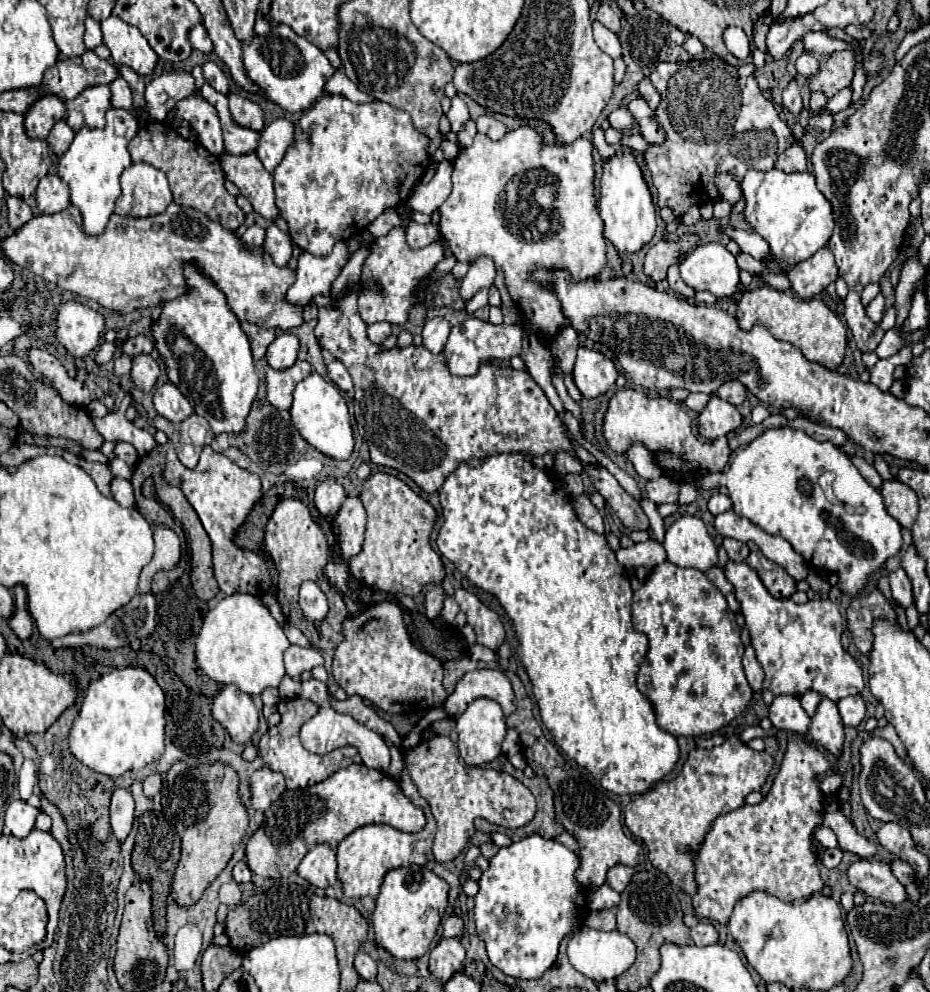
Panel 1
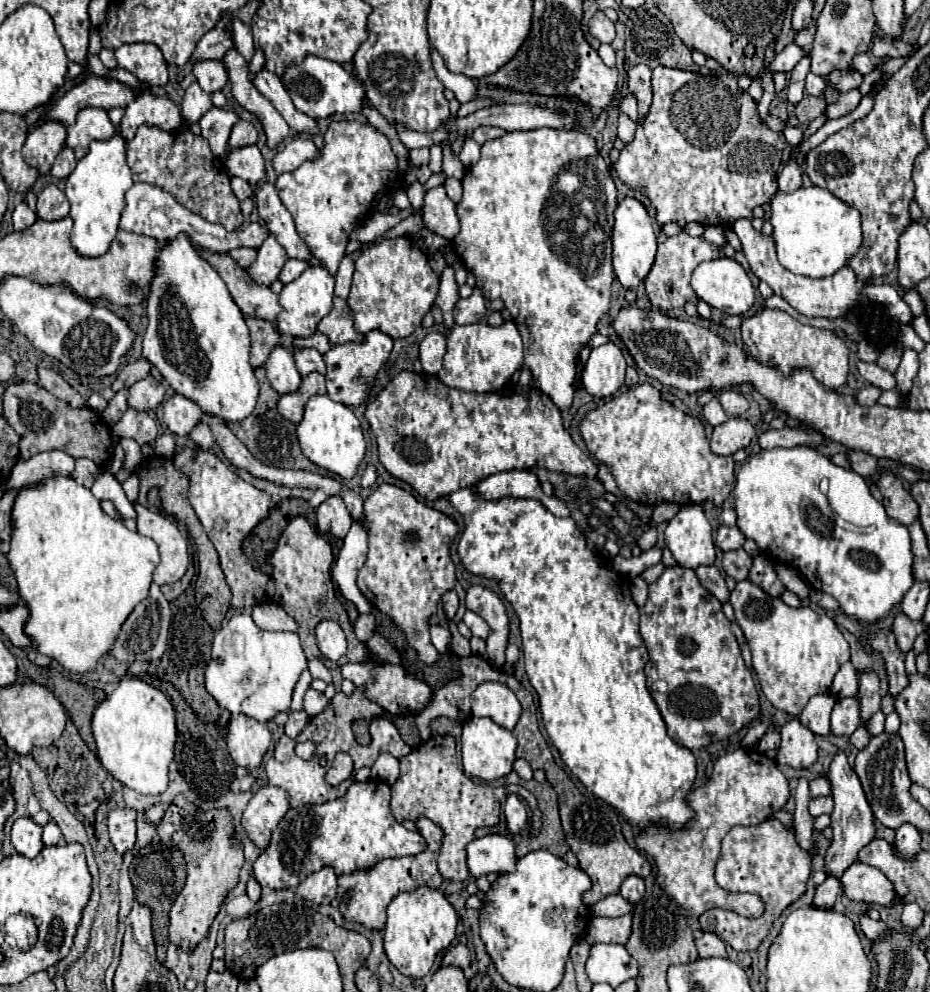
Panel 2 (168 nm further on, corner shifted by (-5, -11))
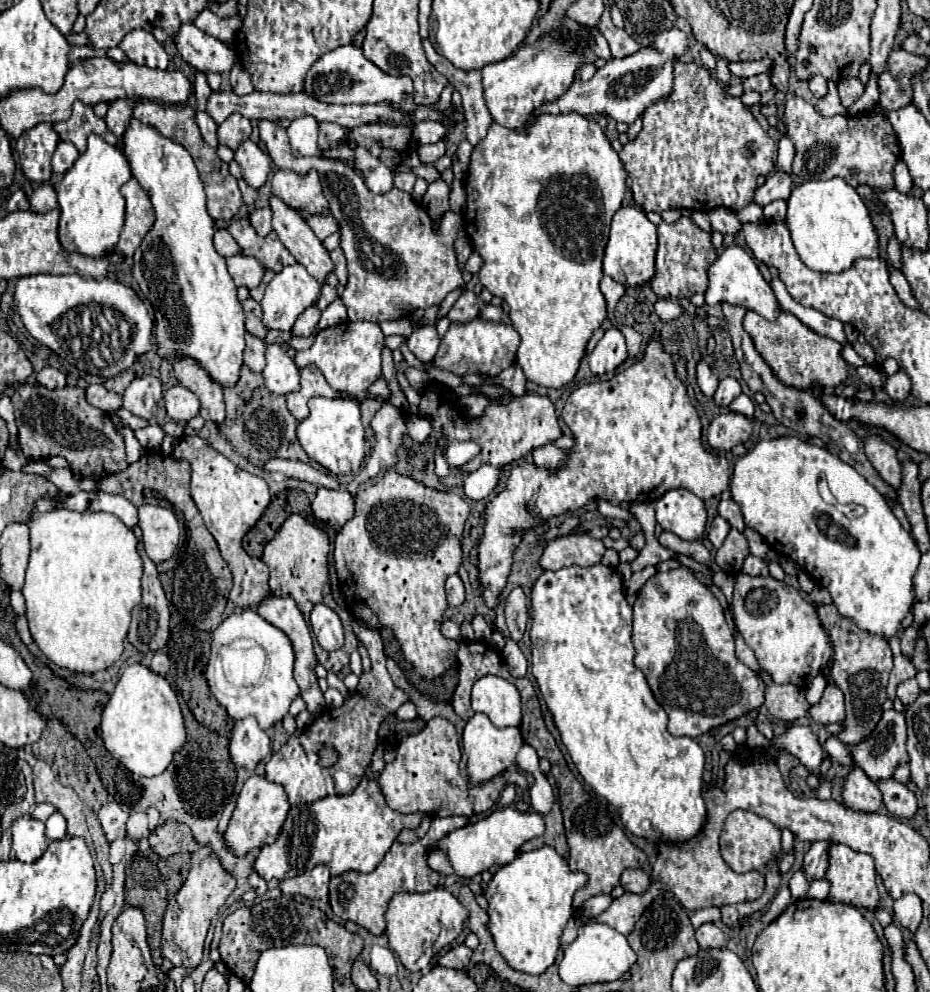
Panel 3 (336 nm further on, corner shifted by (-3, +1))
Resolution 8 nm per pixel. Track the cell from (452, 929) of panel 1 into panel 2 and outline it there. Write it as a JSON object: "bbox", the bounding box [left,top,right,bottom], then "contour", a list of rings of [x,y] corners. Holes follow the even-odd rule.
{"bbox":[443,944,471,968],"contour":[[[455,944],[455,946],[451,946],[451,948],[445,952],[445,956],[443,956],[443,964],[445,964],[445,966],[447,966],[447,964],[455,964],[455,966],[459,966],[459,968],[465,968],[469,962],[471,962],[471,952],[469,952],[469,948],[467,948],[465,944]]]}

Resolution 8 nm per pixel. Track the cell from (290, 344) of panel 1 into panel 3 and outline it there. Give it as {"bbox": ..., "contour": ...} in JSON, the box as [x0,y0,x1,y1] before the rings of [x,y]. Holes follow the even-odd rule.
{"bbox":[263,344,299,396],"contour":[[[269,344],[265,358],[267,358],[267,366],[263,370],[263,378],[271,394],[287,396],[299,390],[299,370],[295,362],[287,356],[283,346]]]}

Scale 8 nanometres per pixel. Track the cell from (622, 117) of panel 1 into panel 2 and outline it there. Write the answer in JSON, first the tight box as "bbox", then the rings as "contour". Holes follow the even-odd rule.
{"bbox":[613,66,783,228],"contour":[[[657,66],[653,70],[651,110],[637,122],[635,138],[623,146],[613,168],[629,188],[641,190],[651,198],[657,208],[659,226],[667,222],[677,222],[681,228],[689,222],[731,226],[737,218],[753,218],[753,208],[765,206],[777,192],[777,170],[783,148],[783,134],[773,132],[761,120],[757,102],[739,88],[733,74],[699,74]]]}

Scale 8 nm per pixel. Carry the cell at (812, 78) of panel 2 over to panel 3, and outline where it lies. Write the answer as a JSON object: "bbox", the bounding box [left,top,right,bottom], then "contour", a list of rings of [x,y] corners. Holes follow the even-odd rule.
{"bbox":[809,76,827,98],"contour":[[[815,76],[809,82],[809,90],[815,94],[815,98],[823,98],[827,94],[827,80],[823,76]]]}

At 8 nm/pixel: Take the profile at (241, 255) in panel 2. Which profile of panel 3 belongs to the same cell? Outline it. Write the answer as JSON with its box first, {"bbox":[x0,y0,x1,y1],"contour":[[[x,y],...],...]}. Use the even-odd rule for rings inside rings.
{"bbox":[215,230,239,258],"contour":[[[217,230],[215,232],[215,250],[223,258],[229,258],[229,256],[239,254],[239,246],[237,246],[237,242],[231,238],[231,234],[227,230]]]}

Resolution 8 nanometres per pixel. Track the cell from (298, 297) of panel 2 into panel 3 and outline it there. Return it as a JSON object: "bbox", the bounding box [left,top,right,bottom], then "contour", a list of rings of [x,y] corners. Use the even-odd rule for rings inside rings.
{"bbox":[261,266,321,332],"contour":[[[285,266],[279,274],[275,274],[275,278],[267,284],[265,296],[261,300],[261,308],[263,308],[263,326],[269,330],[285,330],[289,332],[297,320],[297,316],[315,304],[315,298],[319,298],[319,290],[321,284],[315,282],[315,278],[311,278],[311,274],[299,266]]]}

